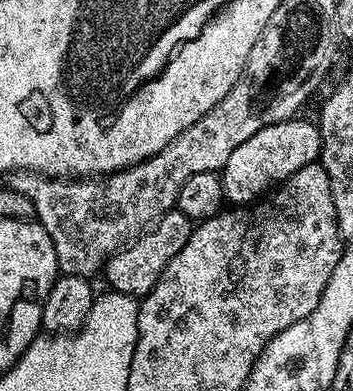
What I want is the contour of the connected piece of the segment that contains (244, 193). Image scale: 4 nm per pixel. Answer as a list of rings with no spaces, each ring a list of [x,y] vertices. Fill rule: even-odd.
[[[282,119],[282,122],[279,120],[277,123],[264,126],[262,130],[256,131],[256,135],[252,135],[252,139],[244,139],[244,143],[240,143],[236,151],[232,151],[225,169],[220,173],[227,202],[253,202],[275,183],[281,183],[292,176],[300,166],[310,165],[319,160],[322,152],[321,128],[315,122],[313,125],[310,121],[300,120]]]

